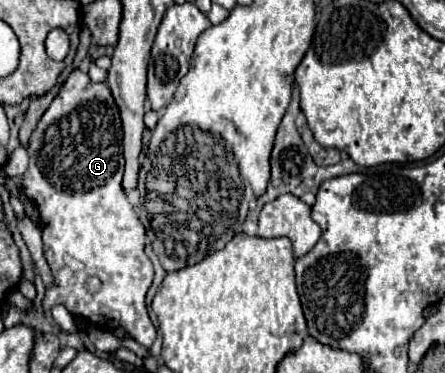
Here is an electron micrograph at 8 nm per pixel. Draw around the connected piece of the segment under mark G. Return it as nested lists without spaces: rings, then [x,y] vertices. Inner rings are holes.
[[[74,69],[70,73],[70,77],[66,79],[66,83],[62,85],[60,93],[54,97],[52,105],[48,107],[48,111],[42,115],[42,119],[38,121],[36,125],[36,131],[32,133],[30,137],[30,145],[28,145],[28,157],[30,157],[30,165],[28,165],[28,171],[24,173],[22,177],[22,189],[24,193],[28,195],[28,199],[32,199],[40,211],[40,229],[42,229],[42,235],[44,235],[44,257],[50,265],[50,271],[52,271],[52,277],[54,277],[54,285],[46,287],[46,293],[44,293],[44,299],[42,299],[42,307],[44,311],[50,311],[52,307],[56,305],[64,305],[72,315],[78,315],[78,317],[86,317],[90,319],[94,325],[102,327],[102,329],[116,329],[116,327],[124,327],[140,345],[144,347],[152,347],[154,339],[156,339],[156,329],[152,325],[152,319],[148,315],[148,309],[146,309],[146,291],[150,289],[152,285],[152,279],[154,279],[154,271],[152,271],[152,263],[150,259],[146,257],[144,253],[144,225],[140,223],[138,215],[134,213],[130,201],[128,201],[128,195],[126,191],[122,189],[122,175],[124,175],[124,157],[122,157],[122,125],[120,125],[120,115],[118,115],[118,109],[116,109],[116,103],[110,95],[110,89],[104,85],[104,83],[92,83],[88,73],[80,71],[80,69]],[[90,277],[98,277],[102,281],[102,287],[96,291],[96,293],[90,293],[86,289],[86,281]]]

